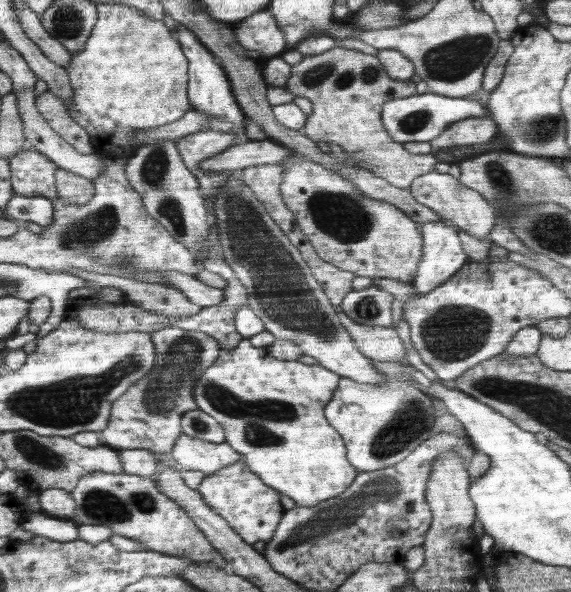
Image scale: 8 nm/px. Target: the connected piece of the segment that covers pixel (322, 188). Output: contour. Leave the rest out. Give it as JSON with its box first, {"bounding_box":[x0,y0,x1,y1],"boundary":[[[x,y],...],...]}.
{"bounding_box":[280,160,423,282],"boundary":[[[285,160],[280,196],[315,252],[355,277],[411,282],[423,255],[417,224],[395,206],[365,197],[353,183],[310,160]]]}

